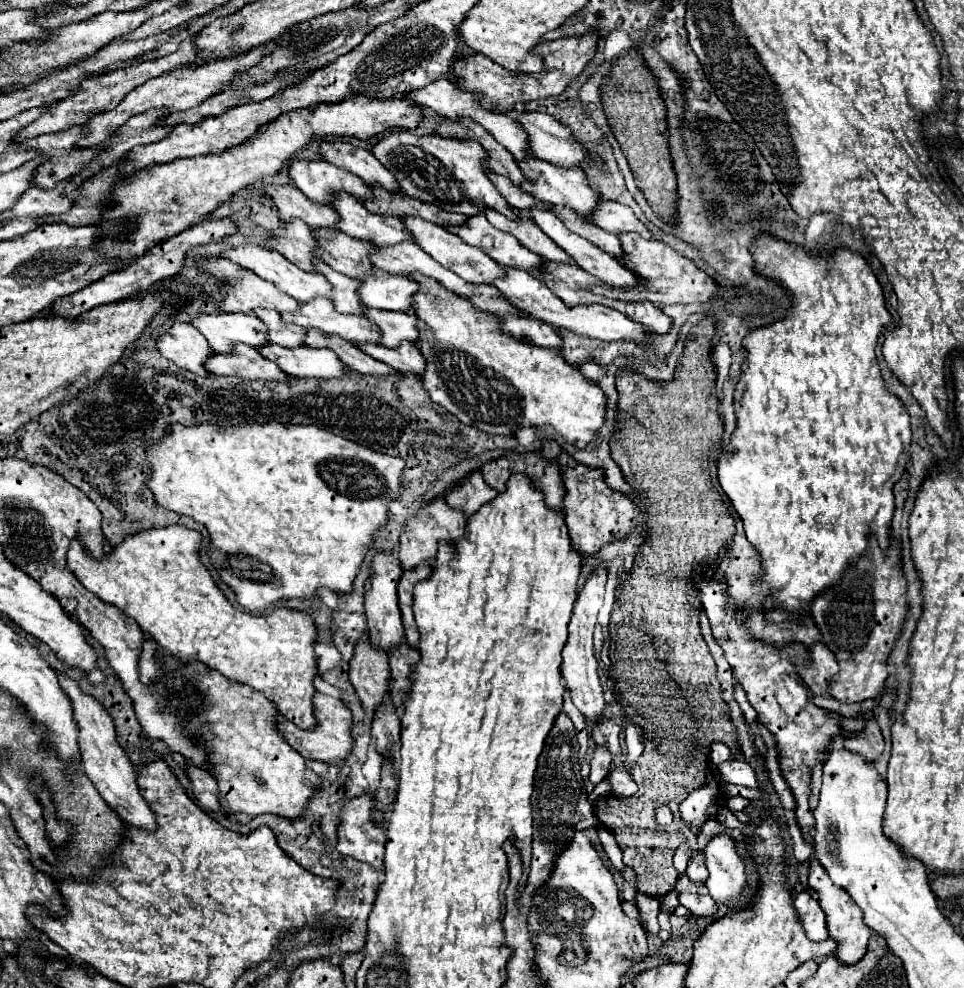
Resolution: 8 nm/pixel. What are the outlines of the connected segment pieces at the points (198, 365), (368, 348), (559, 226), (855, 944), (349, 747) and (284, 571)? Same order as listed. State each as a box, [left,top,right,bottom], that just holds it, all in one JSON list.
[[159,322,215,376],[359,342,425,376],[531,208,643,288],[809,854,873,964],[279,694,353,762],[147,422,407,612]]

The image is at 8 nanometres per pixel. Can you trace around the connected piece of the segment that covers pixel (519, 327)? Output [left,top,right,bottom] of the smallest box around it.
[501,318,563,350]

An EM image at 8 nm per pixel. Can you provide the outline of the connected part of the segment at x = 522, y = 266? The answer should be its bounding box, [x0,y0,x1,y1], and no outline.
[449,214,543,274]

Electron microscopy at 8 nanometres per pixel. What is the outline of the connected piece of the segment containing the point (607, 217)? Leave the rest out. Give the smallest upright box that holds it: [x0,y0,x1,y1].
[591,200,653,240]

